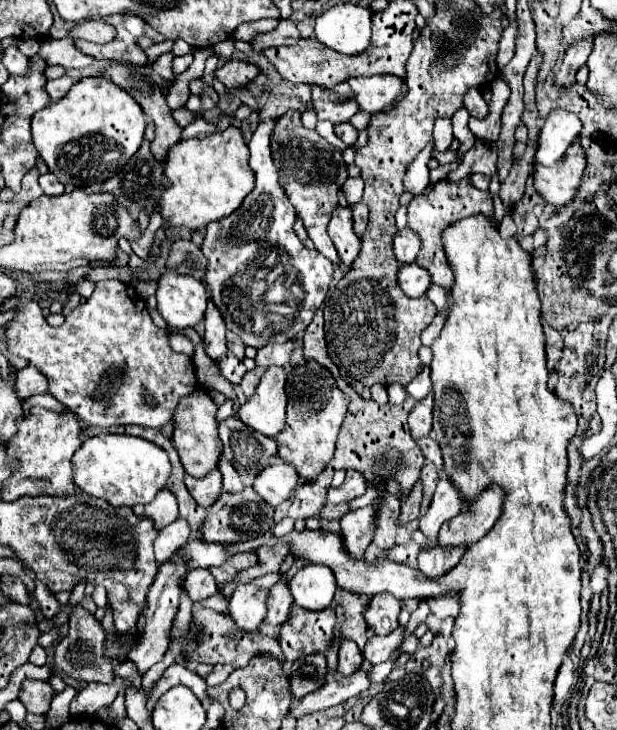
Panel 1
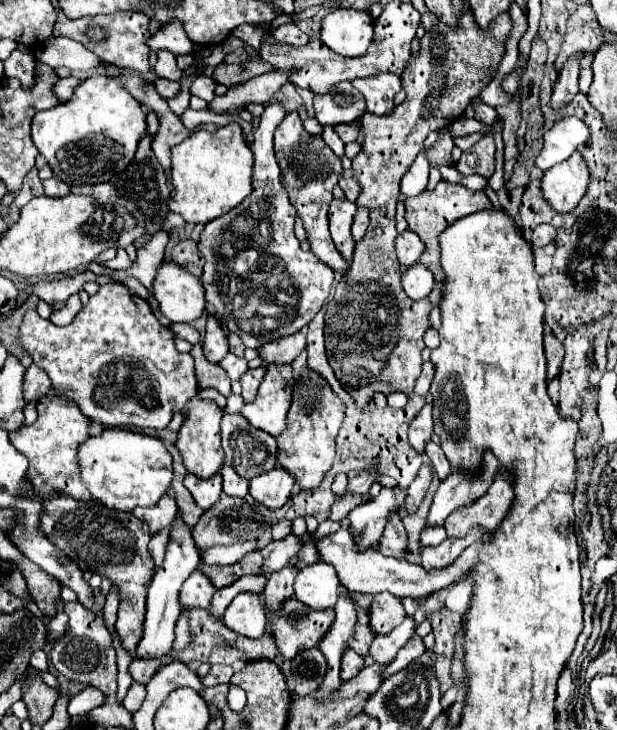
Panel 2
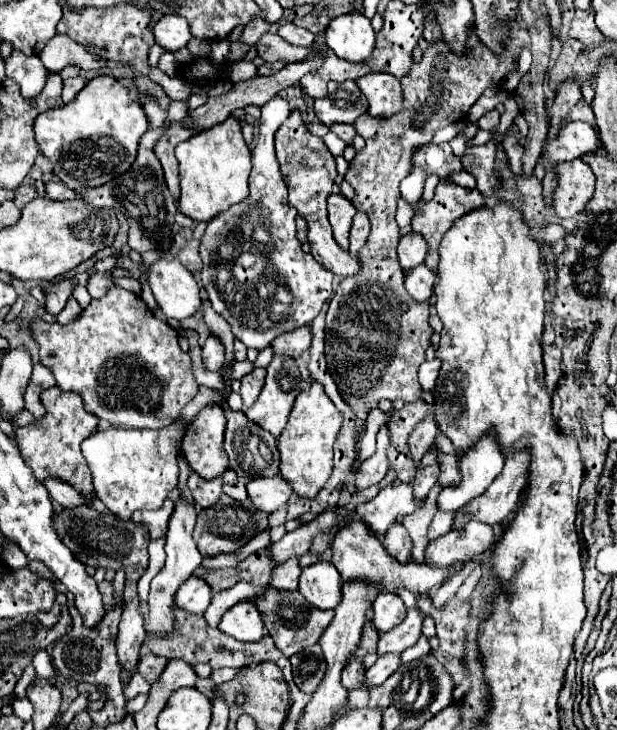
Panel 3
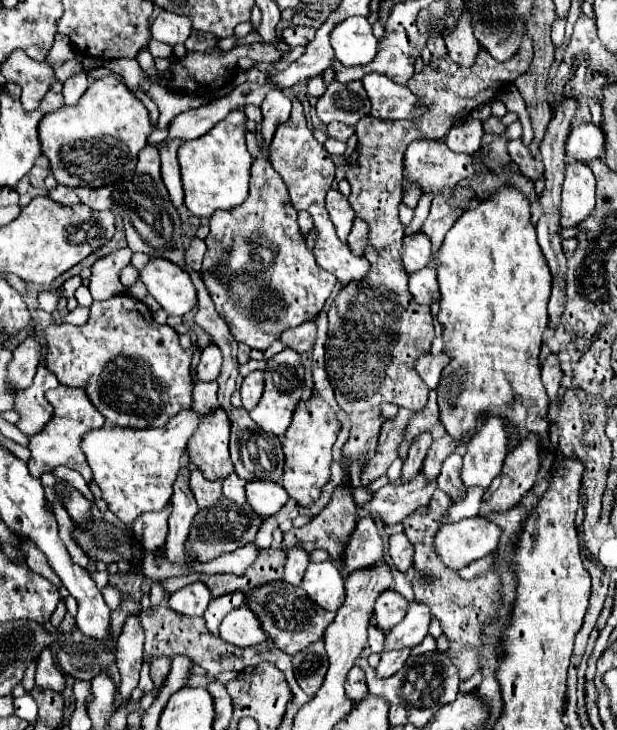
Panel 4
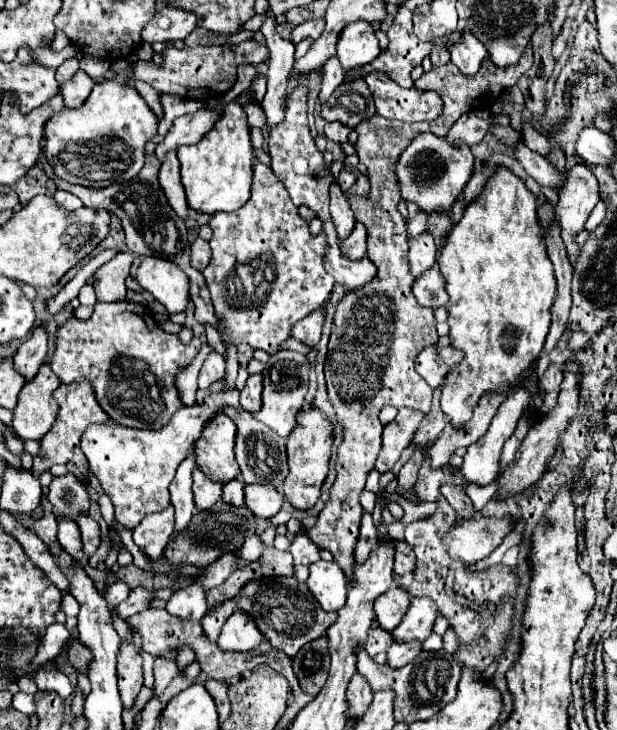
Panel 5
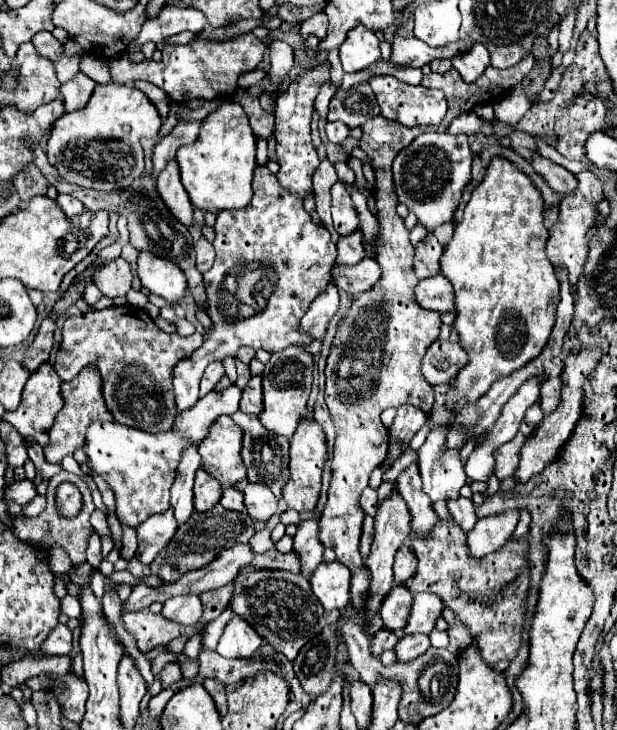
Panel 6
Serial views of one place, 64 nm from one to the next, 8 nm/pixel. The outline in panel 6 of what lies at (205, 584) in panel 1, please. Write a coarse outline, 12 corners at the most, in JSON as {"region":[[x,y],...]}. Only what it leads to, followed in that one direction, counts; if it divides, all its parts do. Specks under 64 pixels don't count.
{"region":[[196,594],[174,596],[162,614],[178,624],[196,626],[202,602]]}

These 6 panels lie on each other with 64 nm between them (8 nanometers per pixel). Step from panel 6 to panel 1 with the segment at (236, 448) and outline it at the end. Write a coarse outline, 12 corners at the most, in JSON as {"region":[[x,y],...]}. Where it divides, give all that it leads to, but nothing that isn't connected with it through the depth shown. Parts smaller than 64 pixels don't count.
{"region":[[196,388],[174,410],[172,444],[190,476],[222,454],[218,406]]}

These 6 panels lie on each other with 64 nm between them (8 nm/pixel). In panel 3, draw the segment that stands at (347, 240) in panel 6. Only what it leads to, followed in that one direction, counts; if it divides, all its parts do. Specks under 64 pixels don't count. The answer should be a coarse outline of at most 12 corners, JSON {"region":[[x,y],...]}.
{"region":[[356,212],[350,230],[350,252],[364,246],[370,232],[368,216]]}

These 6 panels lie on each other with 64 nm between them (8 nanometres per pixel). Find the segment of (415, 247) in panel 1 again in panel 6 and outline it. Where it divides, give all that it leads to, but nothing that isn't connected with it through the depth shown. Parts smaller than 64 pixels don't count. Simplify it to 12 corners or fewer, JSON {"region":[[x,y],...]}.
{"region":[[430,232],[414,248],[414,274],[440,272],[442,246]]}

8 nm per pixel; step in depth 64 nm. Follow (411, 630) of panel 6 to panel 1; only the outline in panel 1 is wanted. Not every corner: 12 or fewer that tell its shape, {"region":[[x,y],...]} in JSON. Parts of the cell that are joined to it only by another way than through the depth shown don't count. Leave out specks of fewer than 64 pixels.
{"region":[[404,628],[372,636],[362,656],[372,664],[386,662],[402,642]]}

